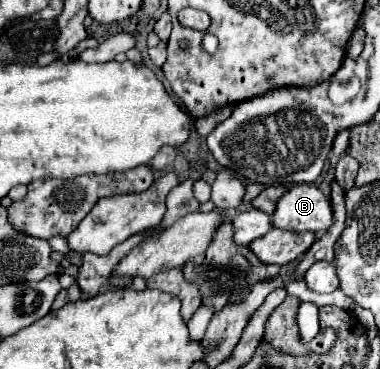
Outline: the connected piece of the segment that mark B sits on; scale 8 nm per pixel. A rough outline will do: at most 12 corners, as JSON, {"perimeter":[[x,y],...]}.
{"perimeter":[[313,184],[277,202],[273,226],[327,232],[331,200]]}

